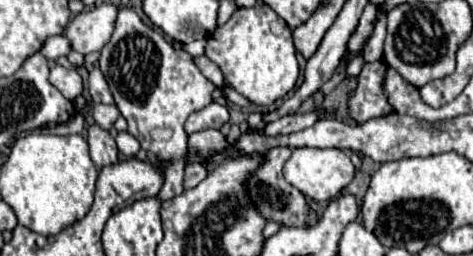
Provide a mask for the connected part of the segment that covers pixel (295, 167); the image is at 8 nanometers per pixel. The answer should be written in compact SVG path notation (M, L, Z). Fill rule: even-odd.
M295 148L291 158L283 166L283 176L289 184L299 188L309 200L325 202L325 200L333 200L335 196L339 196L347 188L347 184L355 176L355 166L353 166L351 158L343 150L337 150L337 148L325 148L325 150L321 150L321 148Z

